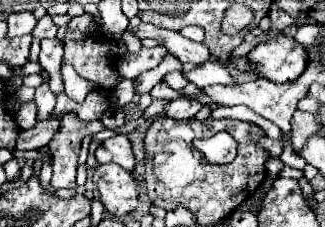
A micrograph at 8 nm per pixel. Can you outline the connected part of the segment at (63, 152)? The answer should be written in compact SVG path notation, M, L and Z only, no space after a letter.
M73 112L63 116L61 130L49 142L49 150L51 150L51 156L53 156L51 186L55 190L77 188L75 174L77 174L77 158L79 158L81 142L87 134L95 134L95 132L101 132L101 130L105 130L101 120L83 122Z

